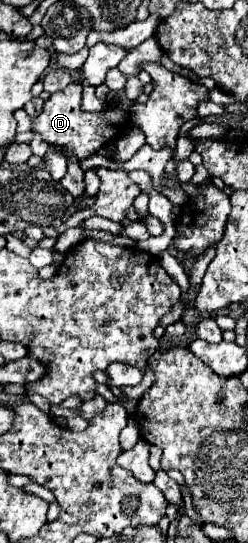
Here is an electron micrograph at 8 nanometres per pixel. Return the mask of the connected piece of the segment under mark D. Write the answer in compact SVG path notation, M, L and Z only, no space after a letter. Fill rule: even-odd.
M72 82L68 88L50 94L50 98L44 102L42 112L32 118L32 130L38 132L48 144L64 148L64 152L76 148L78 160L84 160L90 152L106 146L110 140L120 136L128 124L128 114L124 114L118 108L108 108L102 112L84 112L80 108L82 102L82 86L78 82Z

